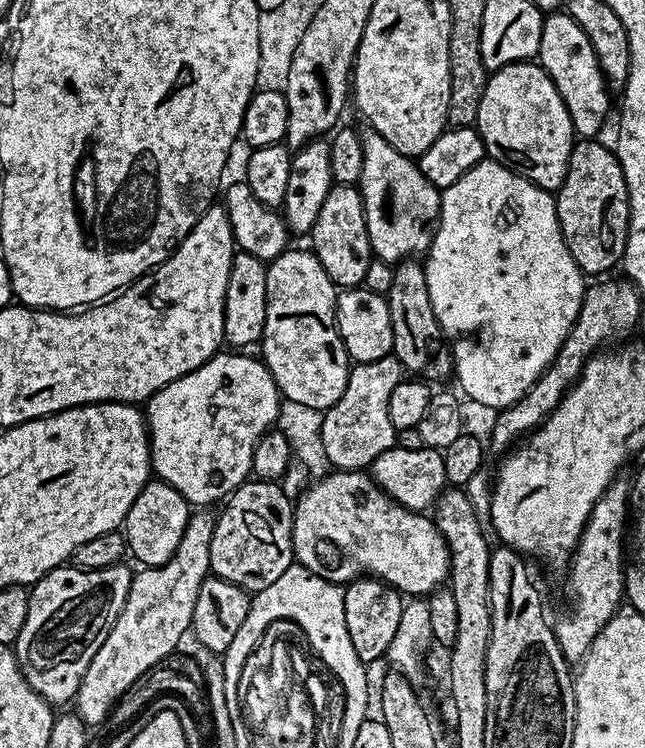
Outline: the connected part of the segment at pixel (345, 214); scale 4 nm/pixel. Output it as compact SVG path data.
M333 183L326 202L322 202L322 211L318 213L318 222L314 222L310 233L311 251L315 252L318 262L326 270L337 289L348 289L363 285L366 270L373 260L370 238L366 230L364 203L359 187L350 184Z

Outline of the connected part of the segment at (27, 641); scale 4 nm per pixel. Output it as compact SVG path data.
M121 562L114 566L106 566L97 572L88 572L84 568L61 566L50 570L42 579L31 585L28 593L30 610L26 610L26 626L22 626L22 634L18 634L14 645L16 661L20 663L22 674L29 686L42 699L53 706L75 701L76 691L94 658L98 654L98 646L106 642L122 606L126 602L126 594L132 585L133 569Z

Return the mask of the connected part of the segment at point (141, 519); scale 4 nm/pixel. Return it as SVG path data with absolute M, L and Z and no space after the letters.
M159 478L149 479L138 498L134 498L134 506L130 506L122 525L130 556L144 568L157 568L170 562L170 558L178 550L178 544L182 542L182 536L186 534L189 515L188 500L182 498L182 494L174 490L174 486Z

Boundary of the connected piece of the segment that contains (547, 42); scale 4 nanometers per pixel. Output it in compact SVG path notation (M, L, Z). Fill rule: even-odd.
M557 10L545 15L538 63L554 82L570 114L573 133L580 138L599 137L600 127L608 116L608 96L610 96L608 81L604 79L604 74L599 68L598 58L595 57L590 39L567 11Z

